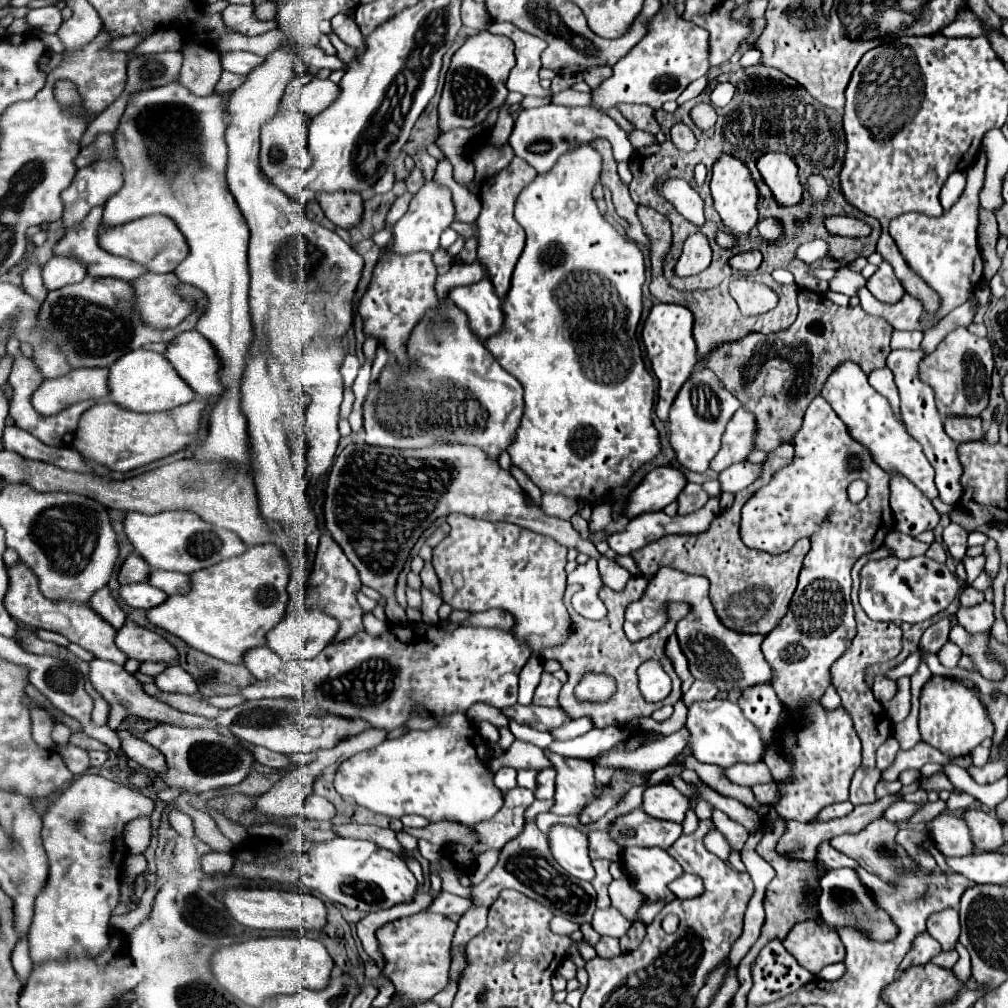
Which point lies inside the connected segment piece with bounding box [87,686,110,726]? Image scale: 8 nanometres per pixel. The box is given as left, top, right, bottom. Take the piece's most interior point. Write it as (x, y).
(100, 712)

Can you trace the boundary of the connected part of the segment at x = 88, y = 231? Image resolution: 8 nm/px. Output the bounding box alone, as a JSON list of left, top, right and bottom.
[55,206,147,282]

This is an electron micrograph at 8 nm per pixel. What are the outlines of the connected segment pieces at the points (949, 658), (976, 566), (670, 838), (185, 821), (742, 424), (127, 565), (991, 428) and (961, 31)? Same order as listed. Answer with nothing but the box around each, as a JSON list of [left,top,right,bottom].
[[937,640,961,668],[963,556,985,584],[609,808,683,850],[169,812,195,838],[711,408,755,472],[119,552,149,584],[982,411,999,444],[941,10,983,38]]

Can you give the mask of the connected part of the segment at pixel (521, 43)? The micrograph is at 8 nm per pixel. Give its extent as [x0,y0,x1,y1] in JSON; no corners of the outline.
[491,22,552,97]

